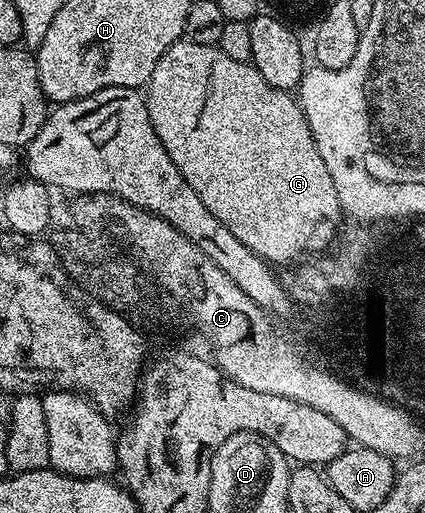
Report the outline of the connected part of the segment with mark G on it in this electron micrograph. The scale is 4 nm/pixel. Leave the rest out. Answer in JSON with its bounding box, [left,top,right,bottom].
[144,38,343,266]

